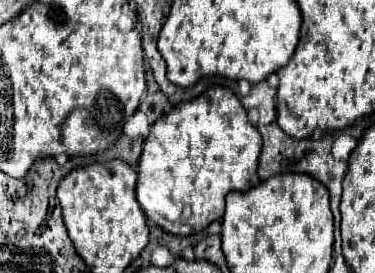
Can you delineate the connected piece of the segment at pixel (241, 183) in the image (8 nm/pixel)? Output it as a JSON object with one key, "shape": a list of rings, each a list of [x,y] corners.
{"shape":[[[210,86],[198,98],[178,104],[172,112],[164,114],[150,128],[148,138],[144,140],[140,166],[138,166],[138,186],[136,200],[144,214],[156,222],[166,232],[196,234],[208,228],[214,220],[220,220],[224,214],[224,198],[230,190],[246,192],[252,188],[252,176],[258,168],[258,156],[262,150],[260,132],[248,122],[246,110],[242,108],[236,94],[224,86]]]}

